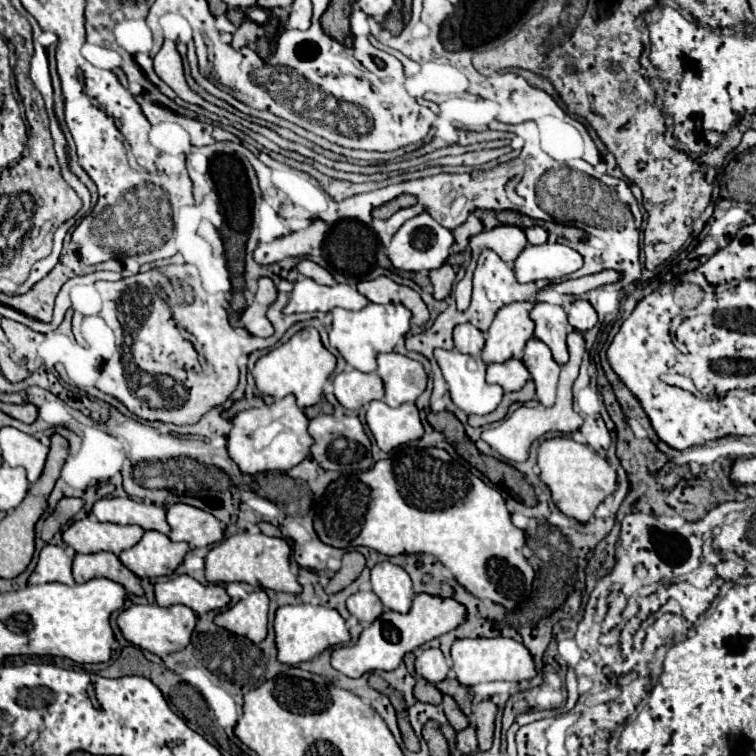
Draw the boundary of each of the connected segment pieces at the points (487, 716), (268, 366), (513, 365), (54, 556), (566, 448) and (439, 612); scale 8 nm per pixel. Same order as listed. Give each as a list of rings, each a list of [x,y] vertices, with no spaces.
[[[483,700],[473,708],[477,718],[477,740],[481,750],[489,750],[493,744],[493,730],[495,730],[495,714],[497,706],[491,700]]]
[[[303,328],[301,332],[293,334],[289,342],[273,348],[269,354],[261,356],[255,362],[253,378],[261,394],[269,394],[273,398],[283,398],[287,394],[295,394],[297,404],[301,408],[313,406],[319,402],[323,394],[323,384],[335,370],[335,356],[323,346],[319,332],[315,328]]]
[[[505,360],[501,364],[487,366],[487,382],[499,384],[505,392],[517,392],[529,380],[529,370],[521,360]]]
[[[47,544],[41,554],[39,562],[29,576],[31,584],[45,584],[45,582],[61,582],[67,586],[73,586],[73,574],[71,574],[71,558],[65,554],[61,546]]]
[[[551,438],[539,446],[537,464],[541,468],[541,480],[551,490],[555,506],[565,514],[575,518],[581,524],[587,524],[593,518],[597,506],[615,492],[617,474],[607,464],[605,458],[597,456],[585,444],[575,442],[573,438]]]
[[[417,594],[407,614],[385,610],[375,622],[363,628],[357,644],[335,648],[331,654],[331,666],[349,678],[361,678],[365,672],[373,672],[373,670],[395,670],[403,662],[403,656],[407,652],[413,652],[421,644],[445,632],[451,632],[465,618],[467,618],[465,608],[455,600]]]

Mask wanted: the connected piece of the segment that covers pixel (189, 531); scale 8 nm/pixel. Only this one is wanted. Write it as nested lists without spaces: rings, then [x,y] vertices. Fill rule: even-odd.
[[[171,504],[167,508],[167,524],[171,526],[169,538],[173,542],[185,540],[191,548],[201,548],[223,540],[221,522],[199,508],[187,504]]]

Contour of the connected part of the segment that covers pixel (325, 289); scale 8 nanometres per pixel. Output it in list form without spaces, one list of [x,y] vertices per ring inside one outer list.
[[[301,278],[293,284],[289,294],[289,302],[283,308],[285,314],[293,312],[329,312],[337,306],[345,310],[361,310],[369,304],[365,296],[361,296],[349,284],[321,286],[309,278]]]

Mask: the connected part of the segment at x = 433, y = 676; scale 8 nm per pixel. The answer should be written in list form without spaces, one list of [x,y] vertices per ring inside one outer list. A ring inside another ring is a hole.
[[[427,648],[415,660],[415,672],[421,674],[431,684],[437,684],[437,682],[445,680],[447,672],[449,672],[449,666],[447,666],[445,656],[441,654],[439,648]]]

